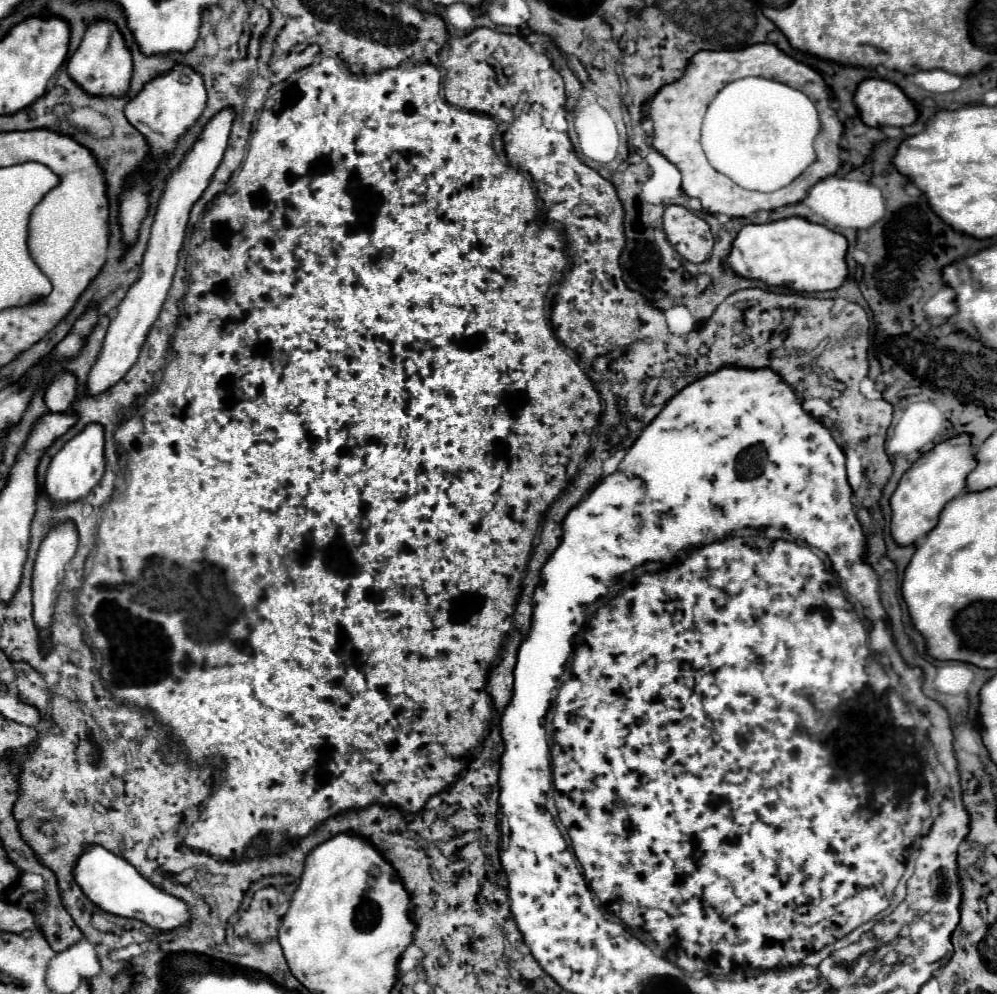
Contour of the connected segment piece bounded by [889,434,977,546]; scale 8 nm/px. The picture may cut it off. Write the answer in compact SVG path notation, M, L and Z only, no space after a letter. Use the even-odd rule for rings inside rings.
M959 434L937 444L933 450L921 454L919 460L899 480L891 504L891 536L899 546L917 546L937 524L941 508L965 490L965 478L975 468L973 448L967 434Z

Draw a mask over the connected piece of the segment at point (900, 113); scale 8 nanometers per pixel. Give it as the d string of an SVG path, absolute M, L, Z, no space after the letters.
M867 78L855 90L855 106L867 126L909 126L917 120L913 102L899 86L881 78Z

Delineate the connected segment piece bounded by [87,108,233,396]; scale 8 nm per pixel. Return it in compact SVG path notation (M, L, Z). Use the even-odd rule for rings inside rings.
M223 108L219 114L215 114L209 120L209 124L203 128L201 138L193 144L189 154L183 158L181 166L167 178L165 192L161 196L161 202L159 202L157 214L155 214L155 222L151 226L151 238L149 238L149 244L147 244L145 256L143 256L141 276L127 290L127 296L117 306L117 316L111 320L111 326L109 326L105 342L103 342L103 350L101 350L95 366L89 372L89 380L87 380L87 394L89 396L97 396L97 394L105 392L107 388L111 388L113 384L117 384L125 376L125 372L135 364L135 360L141 352L141 346L143 346L143 342L145 342L153 322L157 320L161 306L167 298L171 278L173 278L175 266L177 266L177 254L179 254L179 248L185 238L185 228L187 228L191 206L201 198L203 190L207 188L213 172L217 170L217 166L225 154L229 132L231 132L231 122L233 122L231 108Z

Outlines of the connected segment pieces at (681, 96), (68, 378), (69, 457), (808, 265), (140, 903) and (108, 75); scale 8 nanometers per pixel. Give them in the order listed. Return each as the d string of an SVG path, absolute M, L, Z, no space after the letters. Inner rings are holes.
M753 44L749 48L741 50L721 50L721 52L699 52L693 56L689 62L685 74L671 82L661 86L645 104L645 118L653 122L653 148L663 154L669 162L673 162L681 170L681 190L689 198L697 198L701 206L711 212L711 214L725 214L729 218L745 218L749 214L761 212L761 210L775 210L779 206L795 204L799 202L807 190L827 178L833 176L839 170L839 140L843 136L843 124L839 122L835 110L831 108L831 90L821 78L819 72L809 68L807 64L801 64L793 60L791 56L783 54L775 44ZM747 76L761 76L761 78L771 78L777 82L783 82L787 86L795 86L795 90L803 90L815 102L815 108L819 110L819 138L815 138L815 154L817 160L799 176L795 182L773 190L773 192L753 192L737 186L733 180L717 172L713 166L709 166L709 160L705 158L699 142L699 132L701 132L701 122L707 106L711 100L717 96L717 92L727 86L729 82L735 82L739 78Z
M61 372L45 390L45 406L49 412L67 412L75 400L77 382L69 372Z
M89 424L83 432L71 438L51 460L43 484L43 492L47 494L53 506L63 506L63 502L77 502L85 498L101 480L105 472L105 458L103 458L103 426Z
M785 218L769 224L747 224L743 226L735 240L731 242L729 254L723 258L723 266L733 274L739 274L747 280L761 280L767 286L785 286L795 292L823 292L839 288L847 278L847 240L845 236L821 226L811 224L805 218Z
M91 844L91 846L83 848L83 852L79 854L79 858L75 862L73 878L79 884L79 888L83 890L83 894L103 912L109 912L115 916L125 916L125 918L135 918L157 930L181 928L191 918L189 906L183 900L157 888L155 884L145 880L135 870L135 866L131 866L127 860L105 850L99 844Z
M111 22L91 24L89 30L85 32L81 46L69 58L67 72L69 72L71 80L75 84L79 84L91 96L121 98L123 94L127 94L129 82L131 82L131 72L133 72L133 62L131 62L131 54L125 46L125 40L119 34L117 26Z

